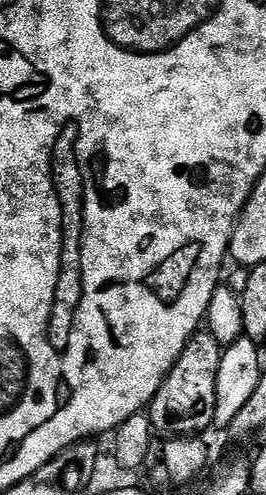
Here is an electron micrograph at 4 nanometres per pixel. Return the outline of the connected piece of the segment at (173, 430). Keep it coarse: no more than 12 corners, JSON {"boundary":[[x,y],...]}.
{"boundary":[[200,330],[151,399],[160,437],[215,424],[223,348]]}

